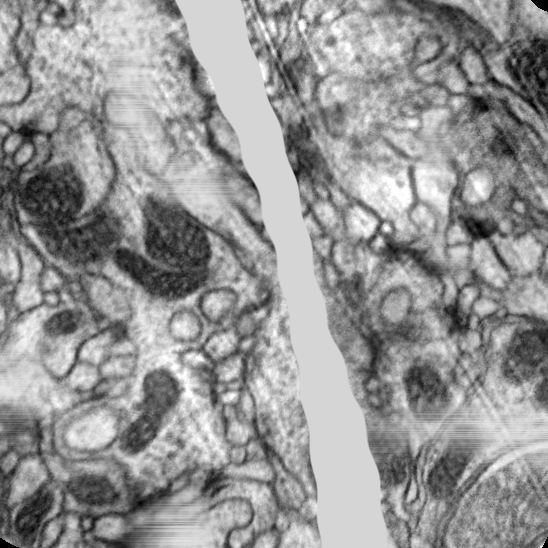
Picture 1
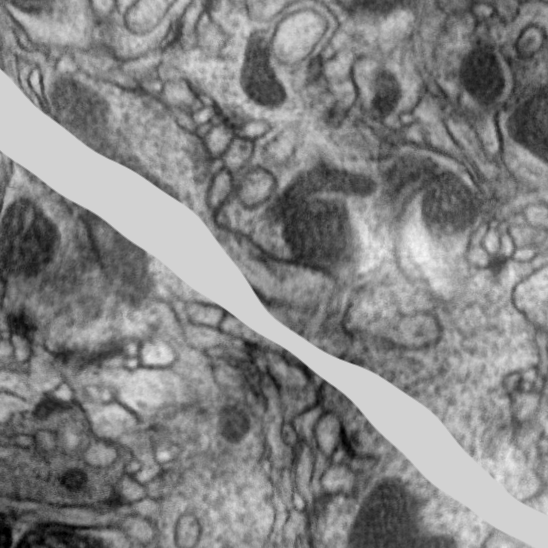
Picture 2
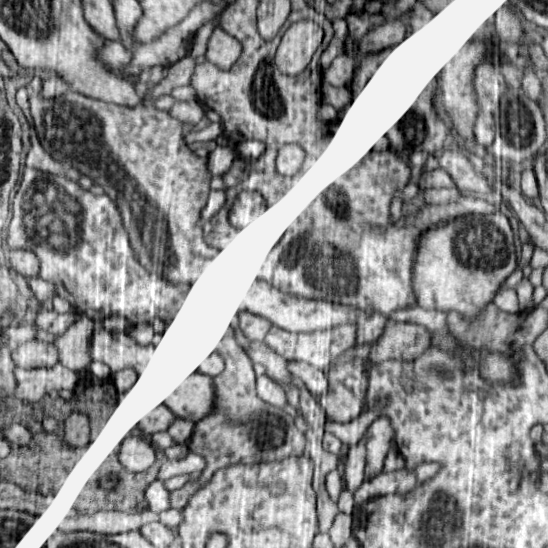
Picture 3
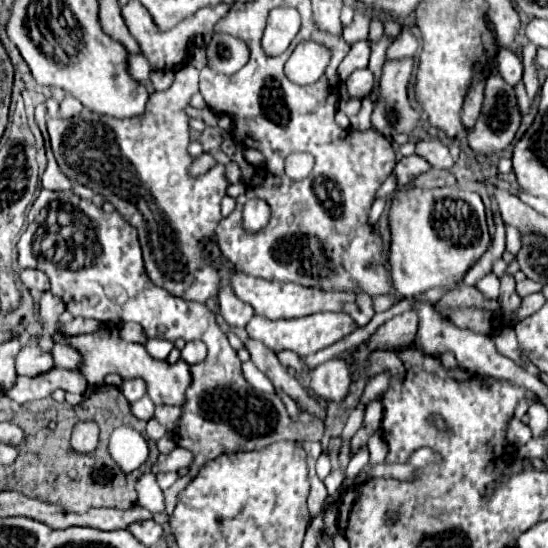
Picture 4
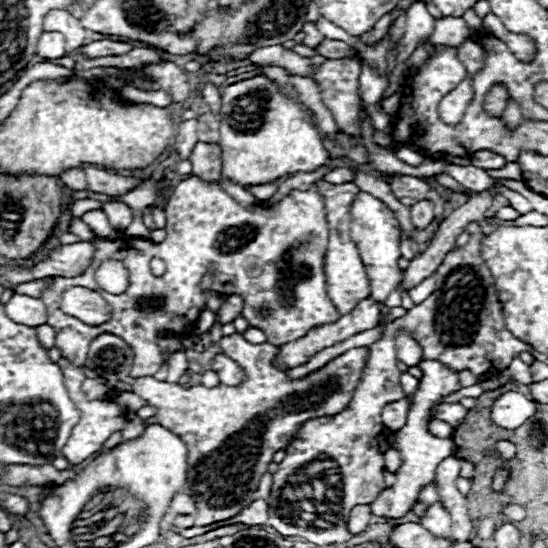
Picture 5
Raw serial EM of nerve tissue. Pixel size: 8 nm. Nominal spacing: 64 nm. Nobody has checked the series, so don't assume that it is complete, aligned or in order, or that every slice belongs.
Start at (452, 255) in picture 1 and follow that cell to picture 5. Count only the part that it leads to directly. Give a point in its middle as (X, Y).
(430, 494)

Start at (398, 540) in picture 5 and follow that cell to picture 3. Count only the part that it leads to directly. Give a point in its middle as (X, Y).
(0, 370)

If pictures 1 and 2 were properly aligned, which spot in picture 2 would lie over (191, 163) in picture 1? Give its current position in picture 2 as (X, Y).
(325, 325)

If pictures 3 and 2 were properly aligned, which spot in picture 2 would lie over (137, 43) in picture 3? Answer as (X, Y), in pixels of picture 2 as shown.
(134, 26)

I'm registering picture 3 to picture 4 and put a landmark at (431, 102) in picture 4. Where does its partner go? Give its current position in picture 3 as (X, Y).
(448, 116)

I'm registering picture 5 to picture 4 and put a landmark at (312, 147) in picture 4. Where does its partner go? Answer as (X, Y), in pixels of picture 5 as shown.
(192, 257)

